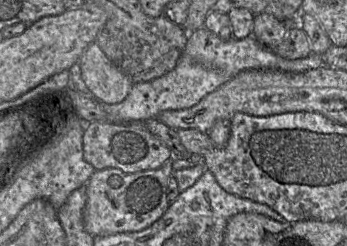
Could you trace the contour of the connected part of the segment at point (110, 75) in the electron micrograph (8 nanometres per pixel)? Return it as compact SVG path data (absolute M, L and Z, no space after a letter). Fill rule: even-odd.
M90 44L79 63L86 86L101 103L119 104L130 93L133 78L112 63L98 44Z

